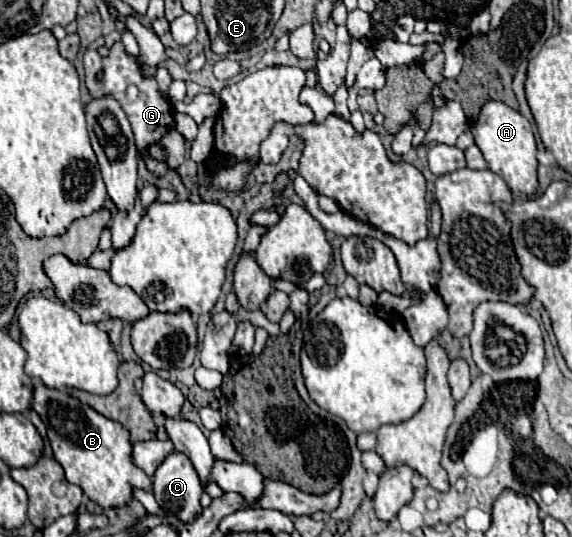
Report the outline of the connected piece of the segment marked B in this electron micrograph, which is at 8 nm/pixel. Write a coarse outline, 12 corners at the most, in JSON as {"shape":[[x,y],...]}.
{"shape":[[35,387],[67,481],[103,509],[151,479],[121,423],[69,393]]}

